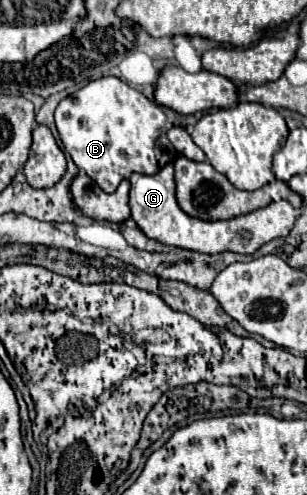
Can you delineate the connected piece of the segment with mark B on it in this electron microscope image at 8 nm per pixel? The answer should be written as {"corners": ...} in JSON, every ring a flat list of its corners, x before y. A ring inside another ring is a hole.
{"corners":[[102,77,102,79,90,81,80,91,62,99,56,107,56,129,72,161,78,165,78,169,84,169,86,175,104,193,114,193,120,181,128,179,132,173,154,175,156,171,160,171,166,163,170,163,176,157,170,141,166,139,168,129,166,129,166,115,162,107,146,99,140,91,132,89,118,77]]}

